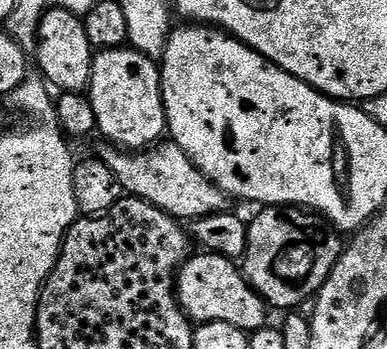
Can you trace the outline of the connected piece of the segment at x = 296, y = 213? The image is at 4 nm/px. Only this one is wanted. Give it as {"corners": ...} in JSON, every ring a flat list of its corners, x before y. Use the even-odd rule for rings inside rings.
{"corners":[[264,206,263,211,255,220,250,220,247,223,247,252,243,254,241,260,241,270,246,275,247,280,251,283,252,289,266,301,268,308,275,309,275,307,291,307,287,309,299,309,307,298,318,296,319,290,325,285,325,281,333,273,333,269,339,264,339,259,342,257,345,250,345,243,342,243,340,232,336,231,322,215,316,215,301,207,269,207]]}

